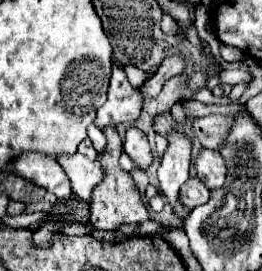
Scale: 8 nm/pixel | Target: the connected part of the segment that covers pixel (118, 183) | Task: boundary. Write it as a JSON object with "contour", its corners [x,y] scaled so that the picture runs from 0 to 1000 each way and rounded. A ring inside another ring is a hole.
{"contour":[[[424,458],[424,472],[393,472],[393,494],[408,509],[408,539],[378,568],[378,598],[393,605],[401,649],[363,686],[363,708],[347,731],[347,827],[370,834],[378,849],[439,849],[454,827],[538,827],[538,819],[569,812],[576,797],[569,797],[569,775],[553,768],[553,753],[538,745],[538,716],[531,716],[500,642],[454,613],[469,524],[462,524],[462,502],[447,487],[447,465]]]}

